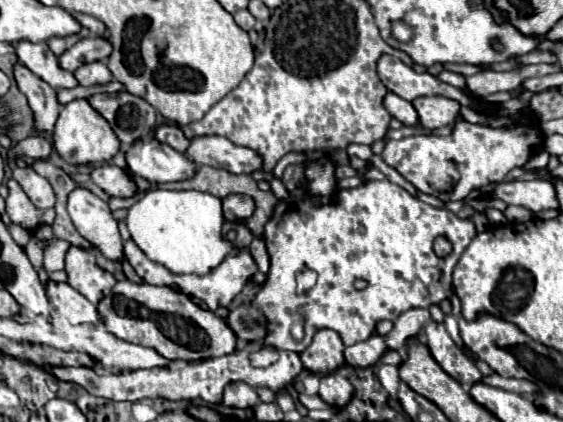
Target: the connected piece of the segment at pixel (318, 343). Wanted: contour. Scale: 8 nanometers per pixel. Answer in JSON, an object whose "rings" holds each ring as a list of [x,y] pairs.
{"rings":[[[320,329],[300,359],[312,373],[332,373],[344,363],[344,343],[336,331]]]}

